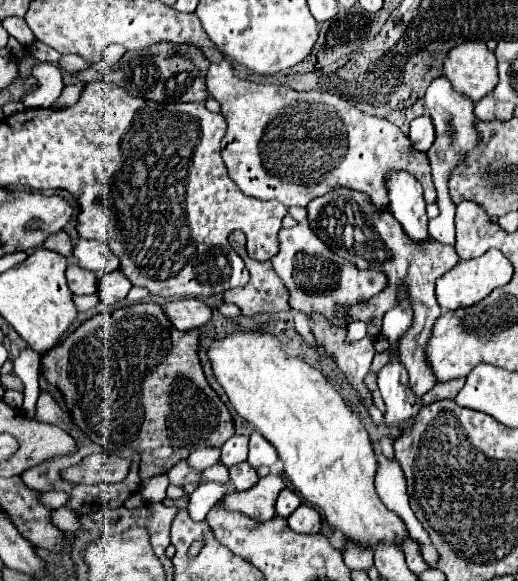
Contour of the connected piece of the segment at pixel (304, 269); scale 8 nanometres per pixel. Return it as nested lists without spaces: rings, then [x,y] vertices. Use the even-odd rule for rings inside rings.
[[[307,222],[297,224],[295,228],[283,228],[279,232],[279,254],[271,260],[277,276],[289,290],[289,304],[293,310],[307,314],[321,314],[333,324],[347,326],[347,320],[335,314],[337,306],[351,308],[361,302],[371,300],[387,286],[387,274],[379,270],[359,270],[351,260],[337,256],[311,228]],[[299,258],[299,268],[297,268]]]

